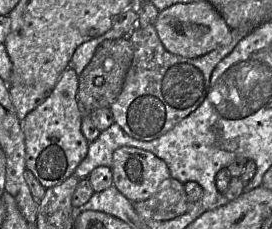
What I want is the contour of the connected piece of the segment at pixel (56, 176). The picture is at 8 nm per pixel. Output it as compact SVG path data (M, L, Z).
M67 67L45 100L21 121L25 136L25 165L45 187L60 184L73 175L86 157L89 141L81 130L82 111L77 99L78 74Z

